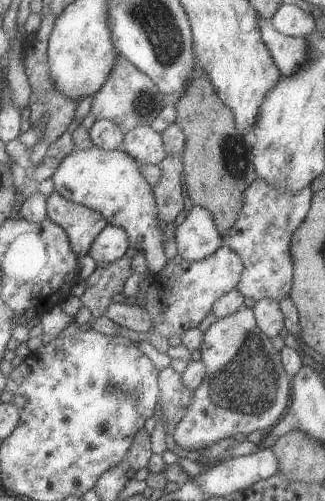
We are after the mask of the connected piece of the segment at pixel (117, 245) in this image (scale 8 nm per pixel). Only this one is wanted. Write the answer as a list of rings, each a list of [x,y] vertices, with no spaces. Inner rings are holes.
[[[110,224],[95,241],[90,255],[98,264],[112,263],[121,260],[133,252],[129,235],[123,227]]]

